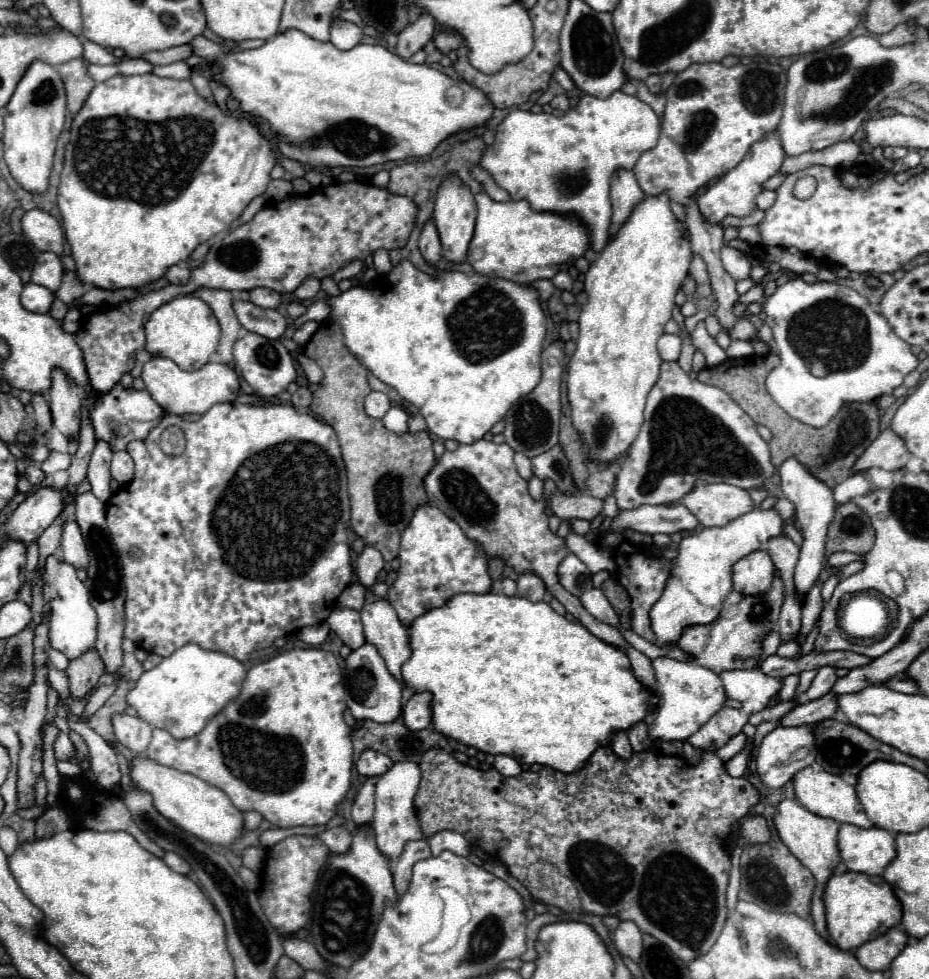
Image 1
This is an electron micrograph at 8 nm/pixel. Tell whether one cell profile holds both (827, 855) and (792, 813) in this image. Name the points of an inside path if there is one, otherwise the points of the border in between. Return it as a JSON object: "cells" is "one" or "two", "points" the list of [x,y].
{"cells":"one","points":[[823,838]]}

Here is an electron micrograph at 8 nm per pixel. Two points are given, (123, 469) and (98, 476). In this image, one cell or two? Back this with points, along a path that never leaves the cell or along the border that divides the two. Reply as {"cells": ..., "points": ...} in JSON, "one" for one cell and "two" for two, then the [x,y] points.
{"cells":"two","points":[[112,479],[110,473],[110,465],[114,451]]}

